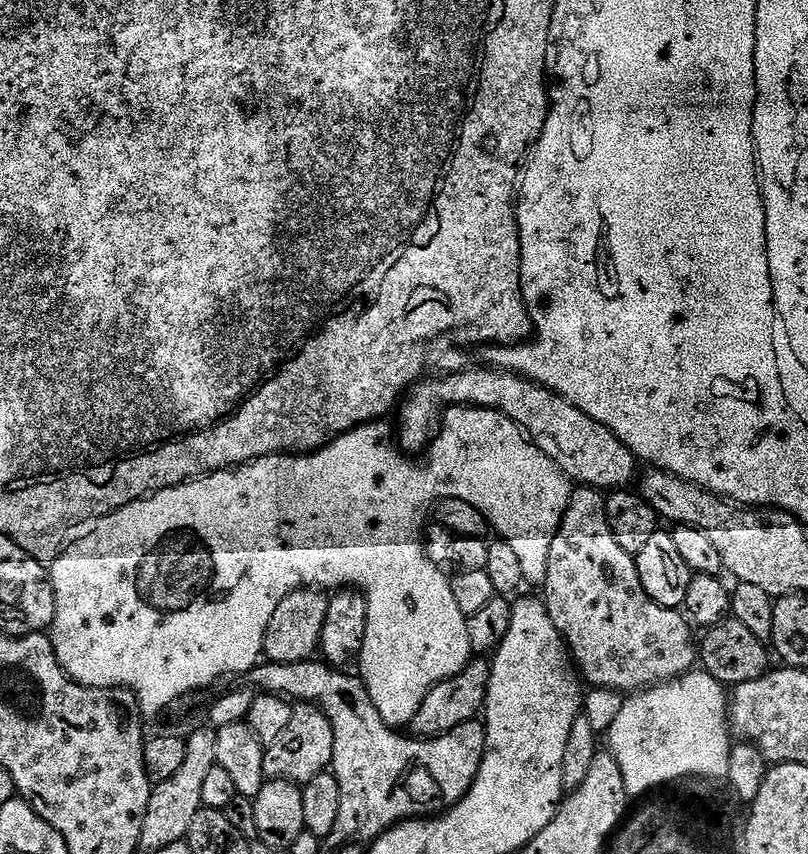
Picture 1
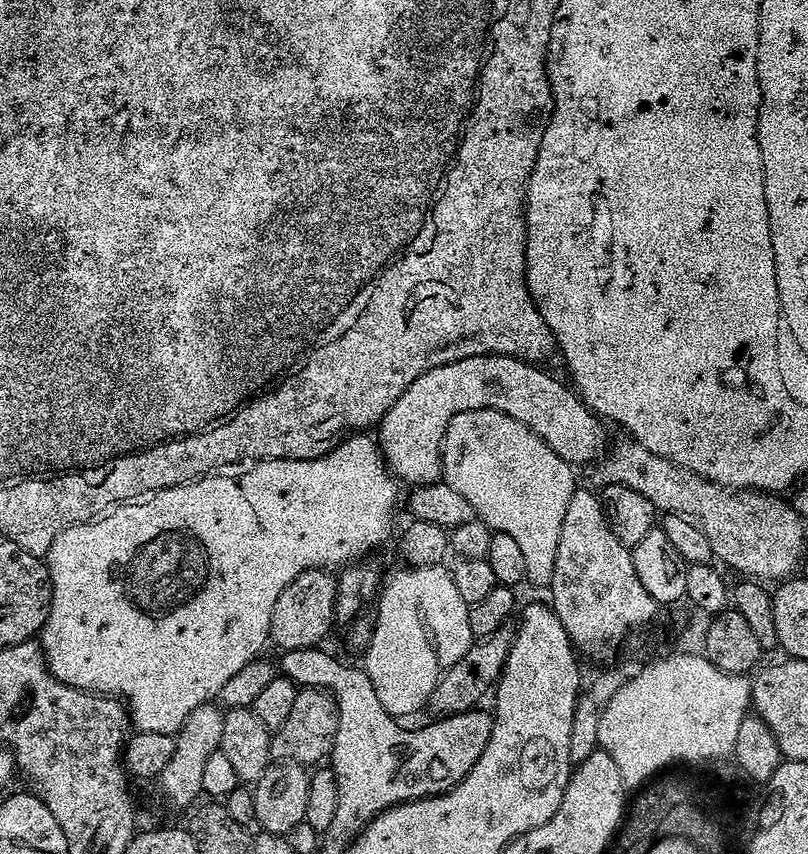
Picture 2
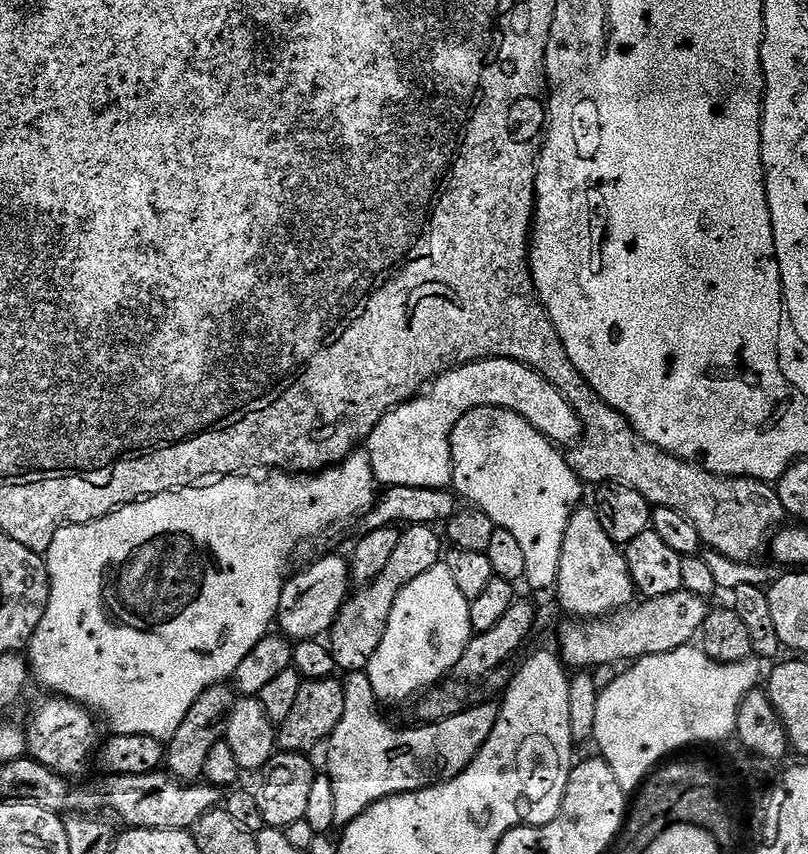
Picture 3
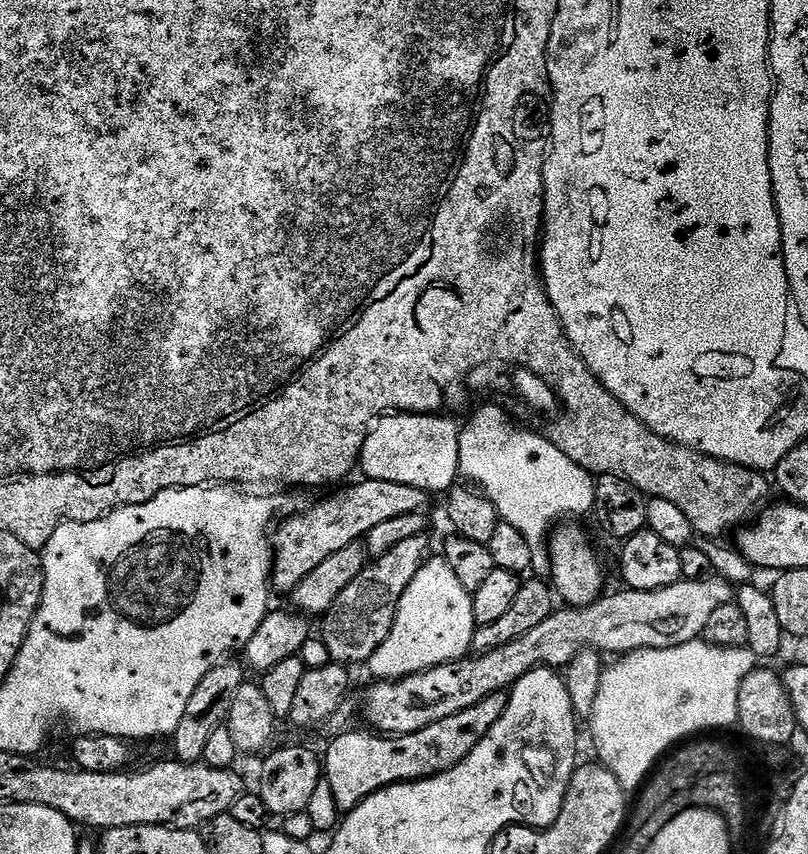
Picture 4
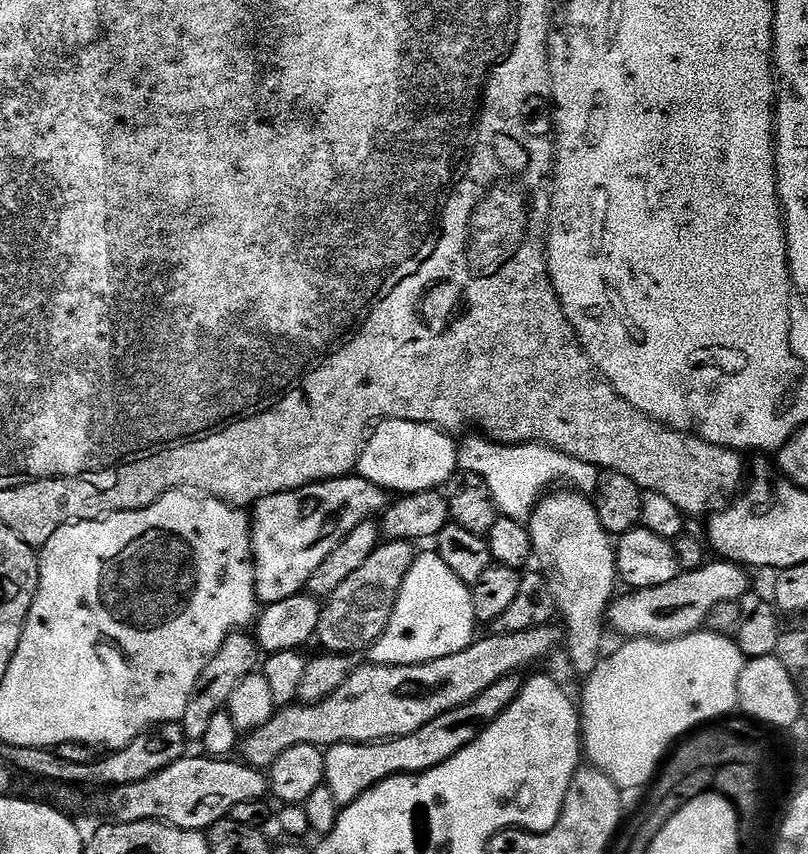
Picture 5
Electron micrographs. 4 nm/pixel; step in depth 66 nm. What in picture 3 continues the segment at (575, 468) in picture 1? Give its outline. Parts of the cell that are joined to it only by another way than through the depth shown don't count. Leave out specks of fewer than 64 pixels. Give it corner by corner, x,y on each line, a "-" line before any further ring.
489,356
487,360
472,360
442,373
427,385
420,395
405,404
388,411
368,435
366,451
370,466
380,486
422,486
423,488
448,488
452,482
452,431
464,415
475,408
505,408
513,417
519,418
533,433
541,432
556,444
572,446
584,435
584,425
574,406
540,372
517,360
501,356

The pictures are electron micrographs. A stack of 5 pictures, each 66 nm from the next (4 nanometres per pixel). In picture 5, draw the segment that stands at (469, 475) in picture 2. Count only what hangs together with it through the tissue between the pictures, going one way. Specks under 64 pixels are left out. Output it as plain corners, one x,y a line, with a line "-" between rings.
468,434
458,444
458,468
461,473
476,473
484,481
499,515
527,522
532,518
533,508
552,486
548,484
564,476
565,457
560,454
543,456
540,452
543,451
528,446
501,446
483,434

